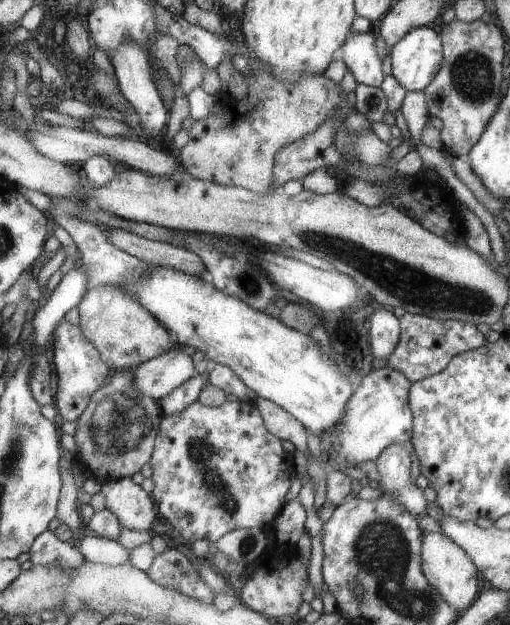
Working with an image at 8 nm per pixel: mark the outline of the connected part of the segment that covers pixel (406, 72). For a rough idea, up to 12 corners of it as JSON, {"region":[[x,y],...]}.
{"region":[[427,25],[404,33],[389,54],[391,75],[423,90],[443,60]]}

